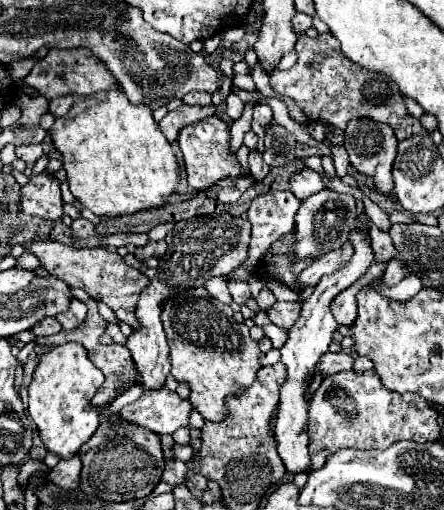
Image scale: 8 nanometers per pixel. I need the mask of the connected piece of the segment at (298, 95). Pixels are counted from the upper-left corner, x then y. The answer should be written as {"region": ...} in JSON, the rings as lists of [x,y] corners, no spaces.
{"region":[[[300,34],[296,42],[296,54],[298,62],[290,70],[272,70],[270,86],[274,88],[274,92],[292,98],[312,122],[330,124],[344,130],[348,120],[352,118],[372,118],[376,122],[388,124],[398,140],[410,136],[428,136],[428,130],[424,130],[422,124],[408,114],[396,84],[384,80],[384,76],[376,76],[372,72],[364,72],[364,68],[356,68],[356,64],[352,64],[340,52],[340,44],[334,36],[322,34],[310,38],[306,34]]]}

